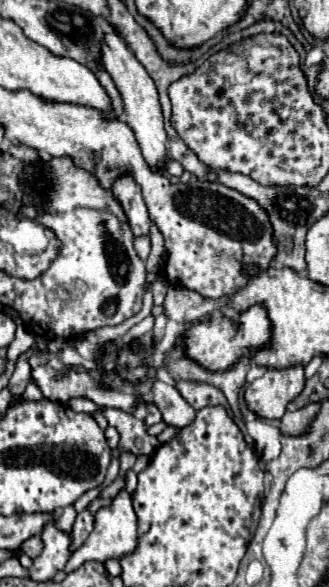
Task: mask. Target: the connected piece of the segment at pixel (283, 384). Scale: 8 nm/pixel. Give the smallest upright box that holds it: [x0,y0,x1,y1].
[246,366,304,418]

